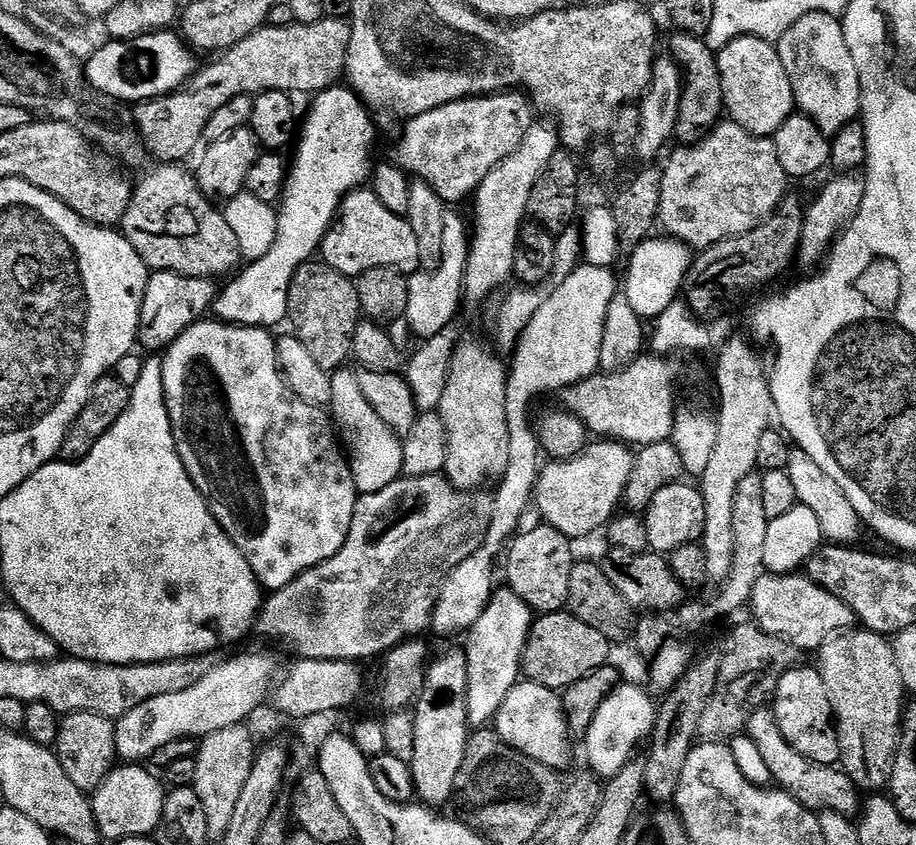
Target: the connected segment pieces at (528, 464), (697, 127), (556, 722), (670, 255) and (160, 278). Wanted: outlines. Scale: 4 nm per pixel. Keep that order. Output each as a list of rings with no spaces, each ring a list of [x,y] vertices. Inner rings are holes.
[[[587,262],[581,263],[566,279],[557,283],[556,290],[550,292],[539,307],[538,312],[527,324],[526,330],[521,334],[516,349],[512,353],[512,364],[507,369],[506,386],[506,422],[508,430],[508,465],[503,476],[495,485],[496,497],[492,500],[492,517],[487,517],[486,531],[483,541],[472,556],[468,556],[447,576],[443,577],[440,591],[436,594],[436,605],[432,611],[431,631],[440,636],[452,636],[455,632],[467,633],[470,628],[481,618],[482,612],[494,597],[494,585],[492,586],[492,563],[496,555],[517,535],[516,527],[524,516],[524,511],[530,508],[534,500],[536,480],[540,476],[542,467],[542,449],[540,437],[534,431],[528,420],[529,405],[538,396],[550,392],[562,392],[581,380],[586,380],[595,375],[600,368],[602,334],[606,310],[613,297],[618,294],[618,280],[613,276],[614,272],[609,268],[590,266]]]
[[[673,31],[671,35],[666,52],[675,60],[684,77],[674,136],[677,141],[680,139],[681,145],[691,146],[704,139],[721,123],[722,113],[725,111],[720,71],[716,65],[717,53],[709,46],[707,39],[689,36],[686,32]]]
[[[527,678],[521,679],[503,699],[502,706],[498,707],[494,730],[514,751],[529,756],[547,768],[559,770],[568,764],[570,733],[561,697],[553,689]]]
[[[649,238],[642,241],[638,247],[631,249],[628,260],[628,273],[622,276],[622,295],[628,299],[634,314],[642,318],[661,316],[665,309],[676,299],[676,291],[683,289],[686,284],[684,275],[688,272],[692,260],[690,249],[678,240],[671,238]]]
[[[153,271],[142,298],[140,325],[138,326],[138,344],[148,354],[160,354],[182,335],[196,321],[205,319],[215,305],[218,284],[215,279],[179,276],[176,272]]]

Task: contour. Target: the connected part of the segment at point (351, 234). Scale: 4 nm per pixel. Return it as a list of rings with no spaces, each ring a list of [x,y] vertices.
[[[364,186],[350,192],[340,203],[336,220],[320,243],[319,255],[323,263],[353,278],[375,268],[393,268],[405,274],[421,271],[417,241],[405,217],[386,210],[386,206],[382,206],[375,194]]]

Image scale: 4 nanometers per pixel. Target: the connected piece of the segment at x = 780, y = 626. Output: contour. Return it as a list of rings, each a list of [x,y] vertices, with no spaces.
[[[765,574],[758,578],[754,582],[750,599],[751,608],[753,616],[751,619],[757,628],[761,628],[768,636],[785,640],[797,650],[803,648],[819,650],[829,637],[847,629],[851,625],[848,623],[853,623],[854,620],[851,608],[839,596],[824,591],[800,574],[786,576]]]

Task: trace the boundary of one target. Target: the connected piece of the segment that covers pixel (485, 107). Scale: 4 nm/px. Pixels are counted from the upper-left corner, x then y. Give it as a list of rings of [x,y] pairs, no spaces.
[[[520,90],[493,92],[490,96],[472,96],[468,100],[450,102],[446,106],[438,106],[434,110],[426,110],[426,114],[418,114],[407,121],[404,133],[396,144],[395,163],[399,164],[409,177],[424,181],[433,188],[434,194],[440,196],[445,205],[456,206],[459,200],[473,195],[476,189],[522,142],[528,129],[534,123],[534,109],[531,100]]]

